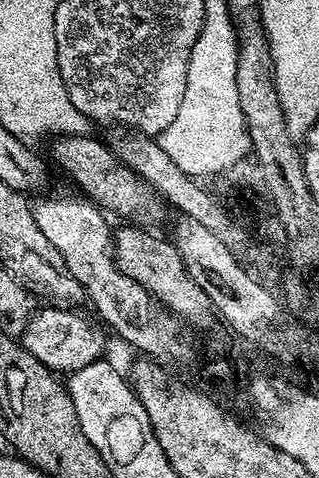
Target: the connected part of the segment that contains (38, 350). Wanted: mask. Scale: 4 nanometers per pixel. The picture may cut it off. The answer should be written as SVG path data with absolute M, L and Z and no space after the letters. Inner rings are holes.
M46 304L35 309L26 331L20 335L22 346L40 360L49 370L59 376L75 374L80 368L88 368L88 364L99 361L103 357L102 349L106 346L108 330L97 317L89 318L86 314L74 310L78 308L63 308L58 304Z

